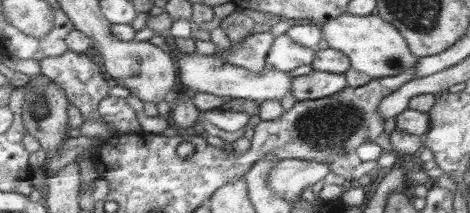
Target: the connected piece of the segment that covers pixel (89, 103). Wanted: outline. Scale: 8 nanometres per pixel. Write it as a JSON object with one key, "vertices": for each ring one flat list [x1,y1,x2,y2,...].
{"vertices":[[67,49,64,54,59,54,59,56,41,58,38,68,39,74,47,77,63,91,69,104,79,110,83,120,101,120,98,105,101,99,108,96,107,77,98,61,92,59,91,53,77,54]]}

